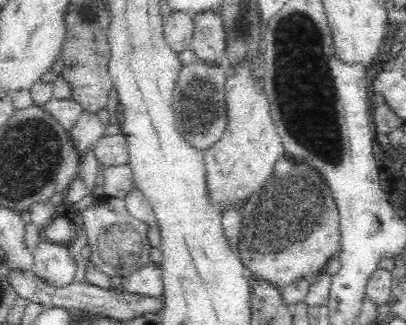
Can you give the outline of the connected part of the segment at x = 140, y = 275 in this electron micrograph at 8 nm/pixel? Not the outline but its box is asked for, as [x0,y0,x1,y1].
[122,261,163,298]

